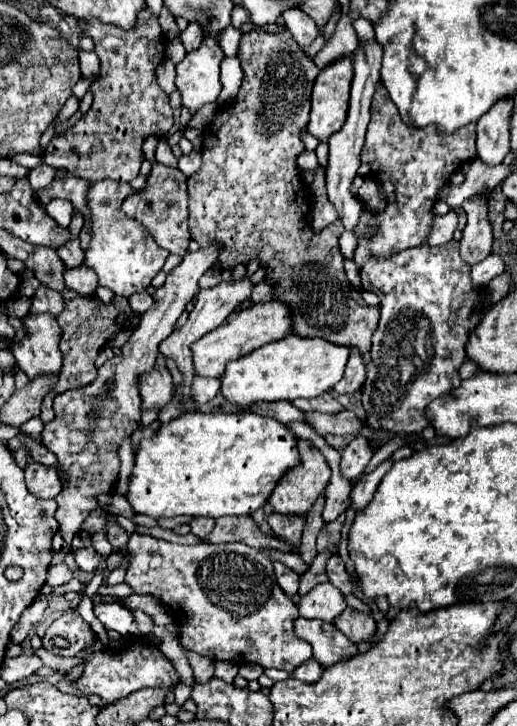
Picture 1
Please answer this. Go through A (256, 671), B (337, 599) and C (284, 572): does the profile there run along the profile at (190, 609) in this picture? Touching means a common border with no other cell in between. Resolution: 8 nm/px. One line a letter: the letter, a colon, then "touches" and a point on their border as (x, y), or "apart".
A: touches (254, 663)
B: touches (297, 608)
C: touches (278, 585)

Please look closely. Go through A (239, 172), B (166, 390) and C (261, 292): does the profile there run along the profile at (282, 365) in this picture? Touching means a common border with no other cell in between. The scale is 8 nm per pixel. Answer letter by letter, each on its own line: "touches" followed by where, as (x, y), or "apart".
A: touches (322, 338)
B: apart
C: apart

